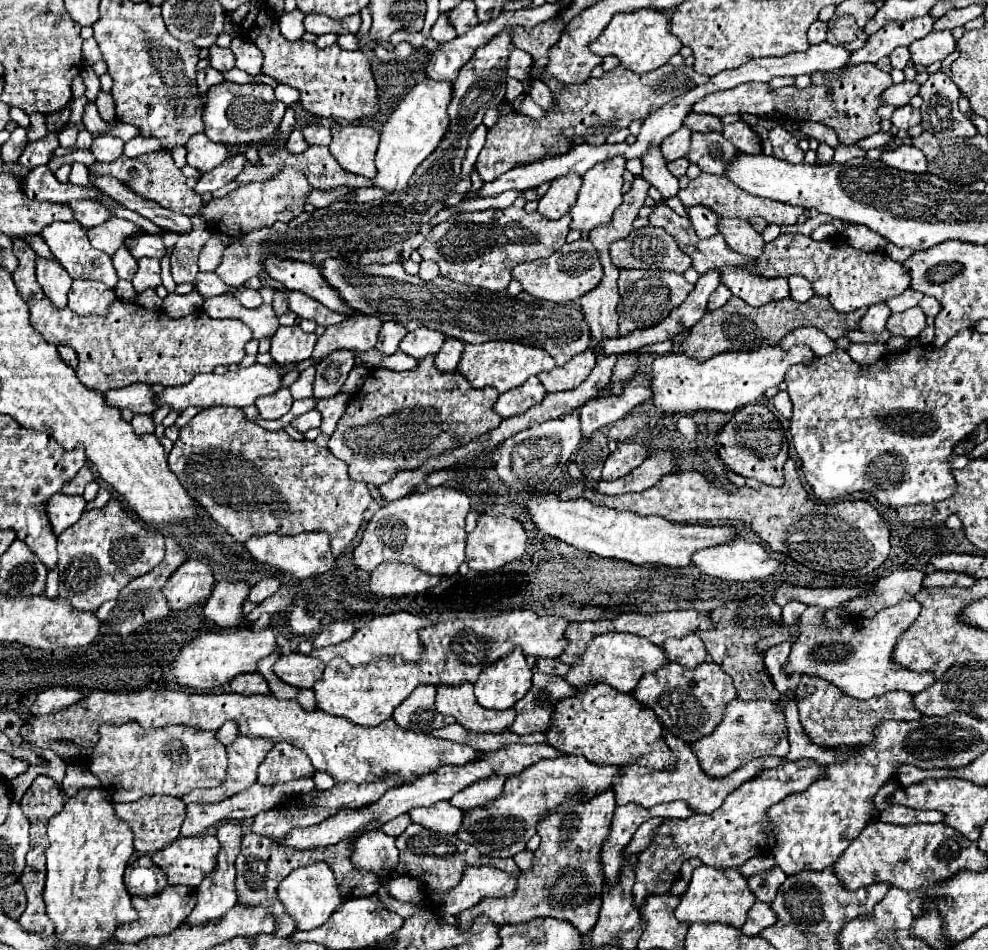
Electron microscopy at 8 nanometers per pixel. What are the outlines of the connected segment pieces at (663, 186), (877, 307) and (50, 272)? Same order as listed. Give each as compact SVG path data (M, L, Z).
M654 146L650 152L646 152L642 156L642 166L644 166L642 178L646 178L652 186L656 186L662 192L662 198L672 198L680 190L678 180L666 168L666 160L662 158L660 148Z
M874 304L868 308L868 312L864 314L862 322L860 322L860 330L862 332L870 332L870 334L880 334L886 328L886 320L890 316L890 308L886 304Z
M36 256L36 278L38 278L38 284L42 286L44 294L52 300L52 304L58 308L64 308L66 296L68 296L70 284L72 284L70 274L56 260Z

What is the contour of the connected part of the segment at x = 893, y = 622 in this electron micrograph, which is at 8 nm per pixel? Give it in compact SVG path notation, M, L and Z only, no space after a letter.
M902 600L896 606L880 610L876 616L868 620L848 622L836 630L818 624L814 616L802 616L800 622L804 622L804 632L792 644L792 654L782 670L784 674L796 672L796 674L818 676L856 700L868 700L892 690L918 694L920 690L934 684L934 676L906 670L890 660L896 640L918 618L918 614L920 614L918 602Z

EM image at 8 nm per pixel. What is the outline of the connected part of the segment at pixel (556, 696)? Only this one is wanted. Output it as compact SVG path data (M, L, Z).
M540 674L532 676L532 688L520 702L514 704L516 720L510 724L510 732L514 734L532 734L546 732L550 728L550 718L554 706L564 696L574 696L576 688L570 686L560 676Z

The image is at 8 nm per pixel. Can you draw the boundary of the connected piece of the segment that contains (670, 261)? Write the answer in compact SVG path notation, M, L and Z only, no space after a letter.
M646 226L646 228L634 228L626 238L610 244L610 256L612 264L616 268L642 268L642 270L670 270L670 272L686 272L692 264L690 256L684 254L676 240L662 228Z

